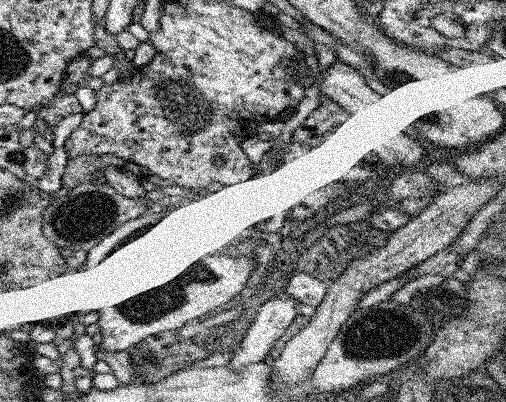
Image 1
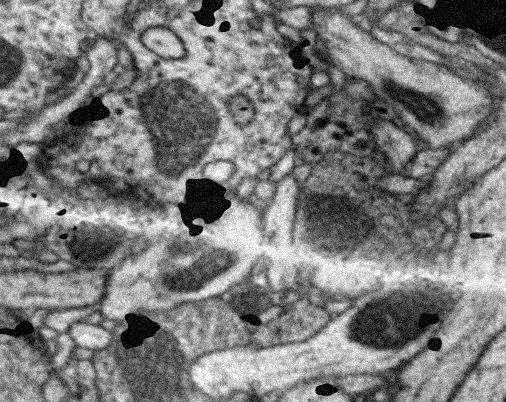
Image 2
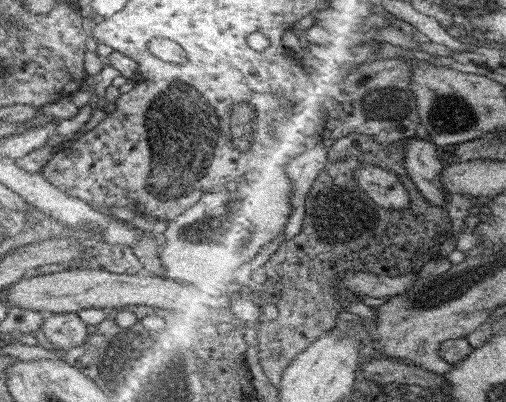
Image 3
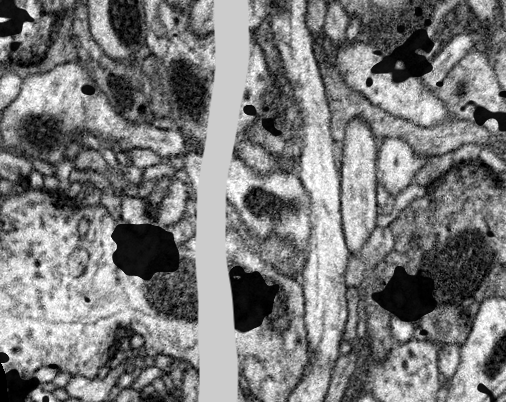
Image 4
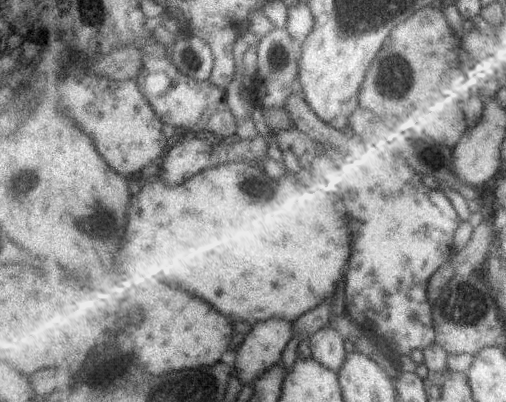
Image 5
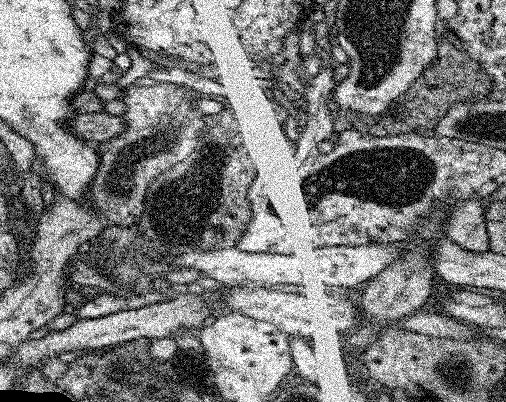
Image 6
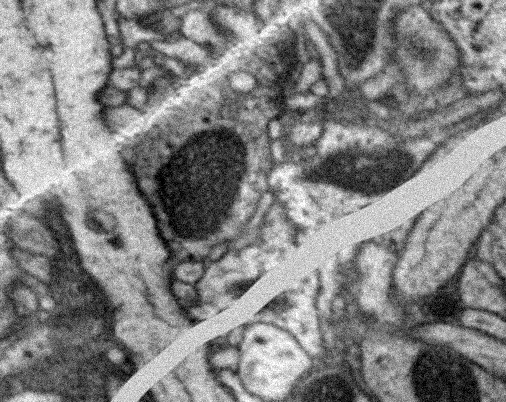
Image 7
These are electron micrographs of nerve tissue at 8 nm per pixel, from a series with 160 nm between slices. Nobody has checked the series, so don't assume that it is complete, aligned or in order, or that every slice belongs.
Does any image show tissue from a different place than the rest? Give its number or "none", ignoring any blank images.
5

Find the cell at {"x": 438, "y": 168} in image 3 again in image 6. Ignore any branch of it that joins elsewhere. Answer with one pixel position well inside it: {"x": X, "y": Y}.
{"x": 465, "y": 226}

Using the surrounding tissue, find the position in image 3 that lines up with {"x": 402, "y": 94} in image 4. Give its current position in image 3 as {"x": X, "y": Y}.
{"x": 333, "y": 350}

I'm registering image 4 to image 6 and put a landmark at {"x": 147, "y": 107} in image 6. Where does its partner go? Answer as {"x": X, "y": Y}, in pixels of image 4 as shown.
{"x": 162, "y": 315}

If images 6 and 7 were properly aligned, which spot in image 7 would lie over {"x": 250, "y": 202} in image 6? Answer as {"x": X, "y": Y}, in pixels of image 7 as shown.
{"x": 265, "y": 186}

